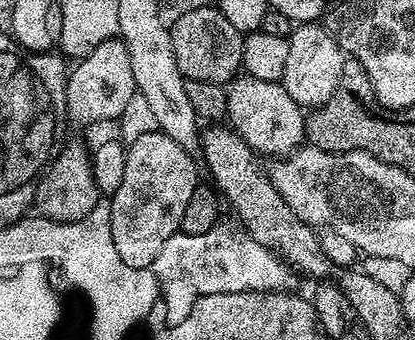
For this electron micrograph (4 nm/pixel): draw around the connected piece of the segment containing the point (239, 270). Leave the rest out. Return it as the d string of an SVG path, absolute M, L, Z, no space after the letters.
M219 223L212 227L212 231L204 231L204 235L188 235L181 231L172 234L168 249L171 265L166 273L174 278L161 282L160 297L163 302L173 297L187 297L193 302L204 295L284 293L299 288L299 278L291 266L272 251L260 247L260 243L249 237L245 229L234 225Z

